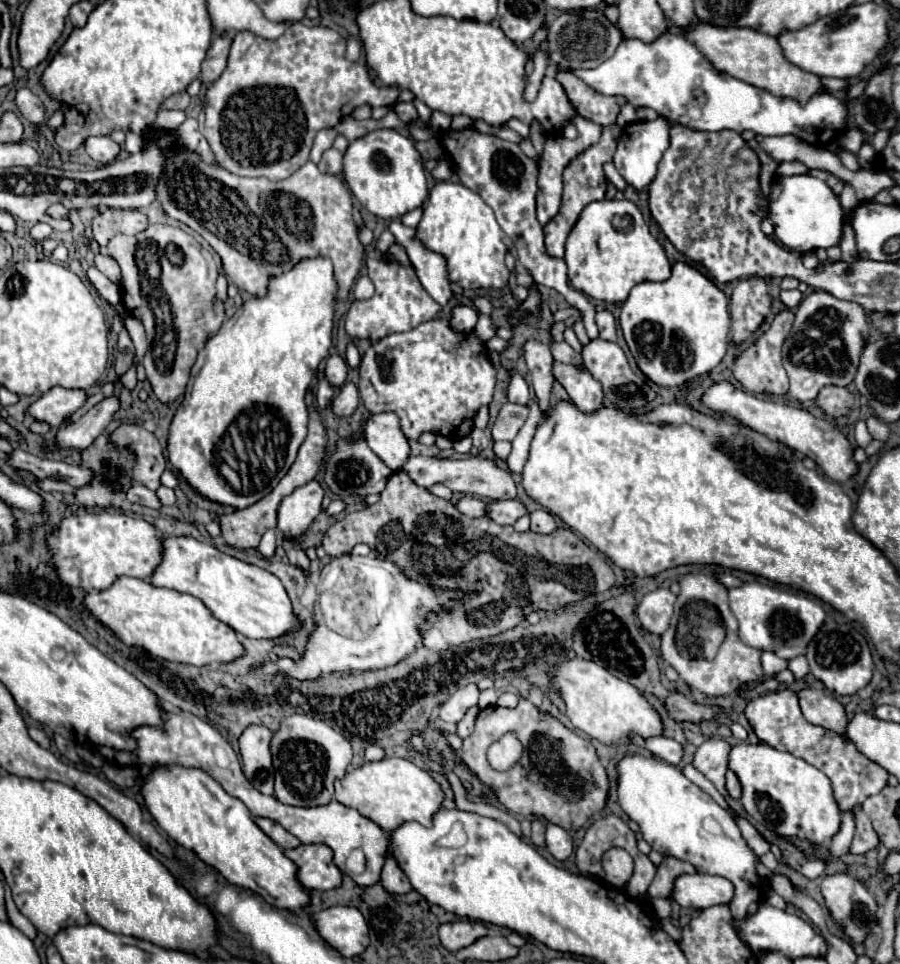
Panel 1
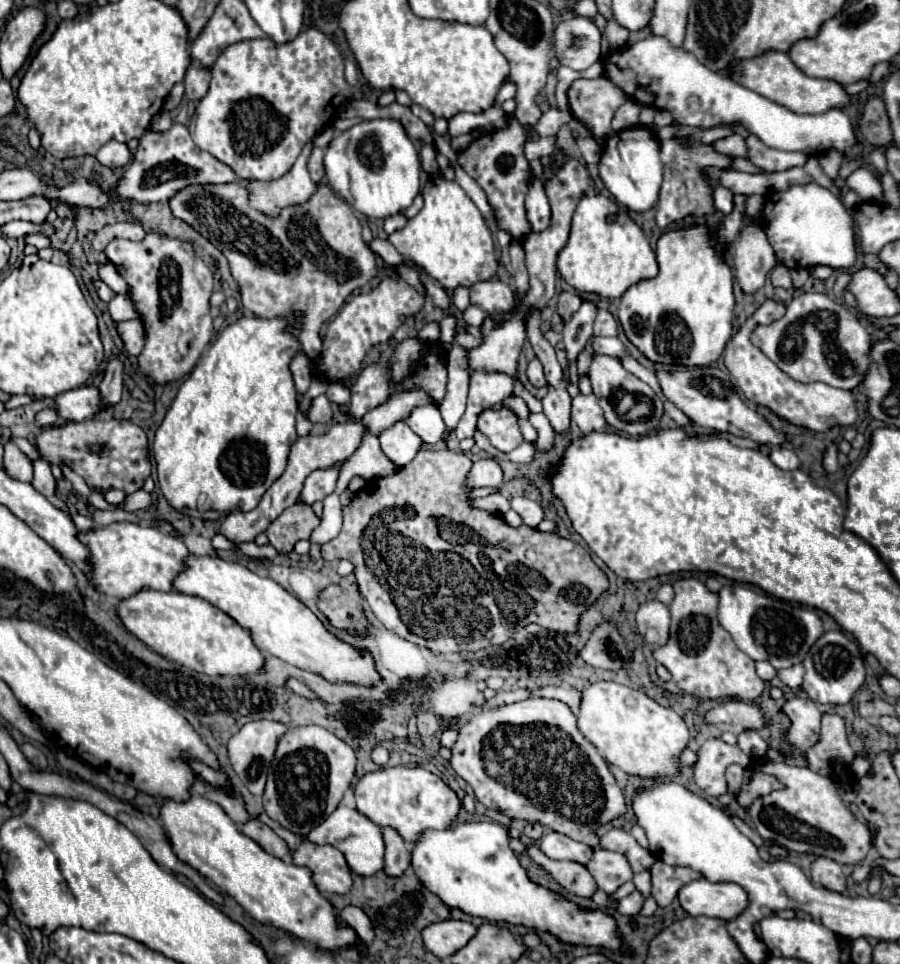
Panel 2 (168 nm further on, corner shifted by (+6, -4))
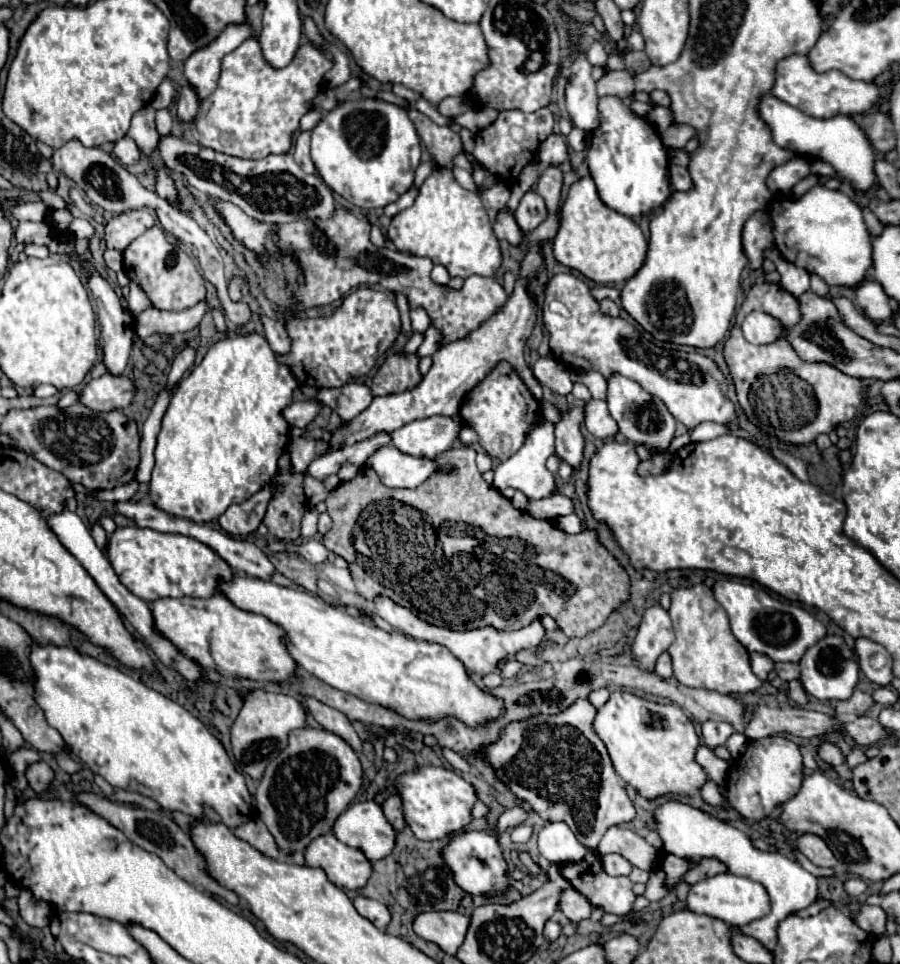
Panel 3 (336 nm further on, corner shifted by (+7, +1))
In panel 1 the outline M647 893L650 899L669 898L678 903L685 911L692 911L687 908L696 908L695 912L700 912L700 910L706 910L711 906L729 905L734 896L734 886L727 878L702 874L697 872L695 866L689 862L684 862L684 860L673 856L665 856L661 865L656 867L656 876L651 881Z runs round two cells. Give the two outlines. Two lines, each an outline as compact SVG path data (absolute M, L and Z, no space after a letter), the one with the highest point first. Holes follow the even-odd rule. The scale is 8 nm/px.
M673 856L663 857L661 865L656 867L656 876L651 881L647 893L650 899L661 897L672 899L674 883L683 874L696 874L693 864L679 860Z
M683 874L675 880L672 900L678 903L683 910L692 911L687 908L696 908L695 912L706 910L711 906L729 905L734 896L734 886L730 880L722 876L712 874Z

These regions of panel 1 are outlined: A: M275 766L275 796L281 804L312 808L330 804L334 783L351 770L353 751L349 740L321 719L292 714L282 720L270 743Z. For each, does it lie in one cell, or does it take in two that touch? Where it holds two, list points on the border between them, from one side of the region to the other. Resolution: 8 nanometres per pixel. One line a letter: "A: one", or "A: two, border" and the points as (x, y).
A: one

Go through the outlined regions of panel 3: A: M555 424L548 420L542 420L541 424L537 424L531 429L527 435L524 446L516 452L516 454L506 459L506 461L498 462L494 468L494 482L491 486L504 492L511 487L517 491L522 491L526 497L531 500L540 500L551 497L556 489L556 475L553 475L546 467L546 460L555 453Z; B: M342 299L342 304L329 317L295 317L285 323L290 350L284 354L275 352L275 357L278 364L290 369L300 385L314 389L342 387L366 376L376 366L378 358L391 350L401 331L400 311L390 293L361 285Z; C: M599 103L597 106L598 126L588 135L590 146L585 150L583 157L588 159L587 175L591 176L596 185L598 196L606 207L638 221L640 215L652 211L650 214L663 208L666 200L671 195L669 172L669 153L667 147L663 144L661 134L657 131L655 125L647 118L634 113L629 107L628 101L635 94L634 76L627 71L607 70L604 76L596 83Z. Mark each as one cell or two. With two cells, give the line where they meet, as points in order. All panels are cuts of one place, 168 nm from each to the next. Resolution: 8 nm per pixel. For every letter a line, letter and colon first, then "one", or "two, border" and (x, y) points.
A: one
B: one
C: two, border (599, 98), (607, 94), (614, 94), (627, 101)

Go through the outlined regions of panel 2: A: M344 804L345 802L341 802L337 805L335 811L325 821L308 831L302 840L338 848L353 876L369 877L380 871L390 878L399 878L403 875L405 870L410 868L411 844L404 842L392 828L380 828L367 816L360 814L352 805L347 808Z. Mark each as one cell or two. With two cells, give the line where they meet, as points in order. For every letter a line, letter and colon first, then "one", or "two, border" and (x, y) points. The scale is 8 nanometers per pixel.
A: two, border (382, 828), (384, 847), (382, 870)

